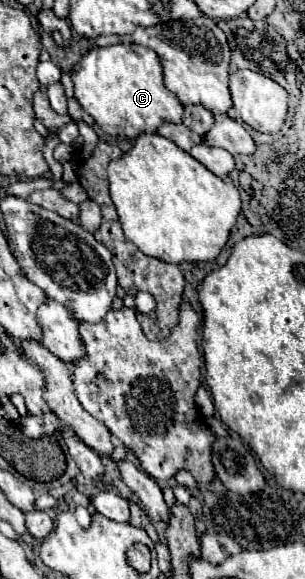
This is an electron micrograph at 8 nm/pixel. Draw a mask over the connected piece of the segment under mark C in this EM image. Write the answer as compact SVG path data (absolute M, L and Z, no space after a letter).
M141 45L93 47L73 67L75 99L95 119L103 133L113 137L137 139L141 133L153 133L161 123L179 123L183 105L177 95L163 85L163 69L155 51Z

